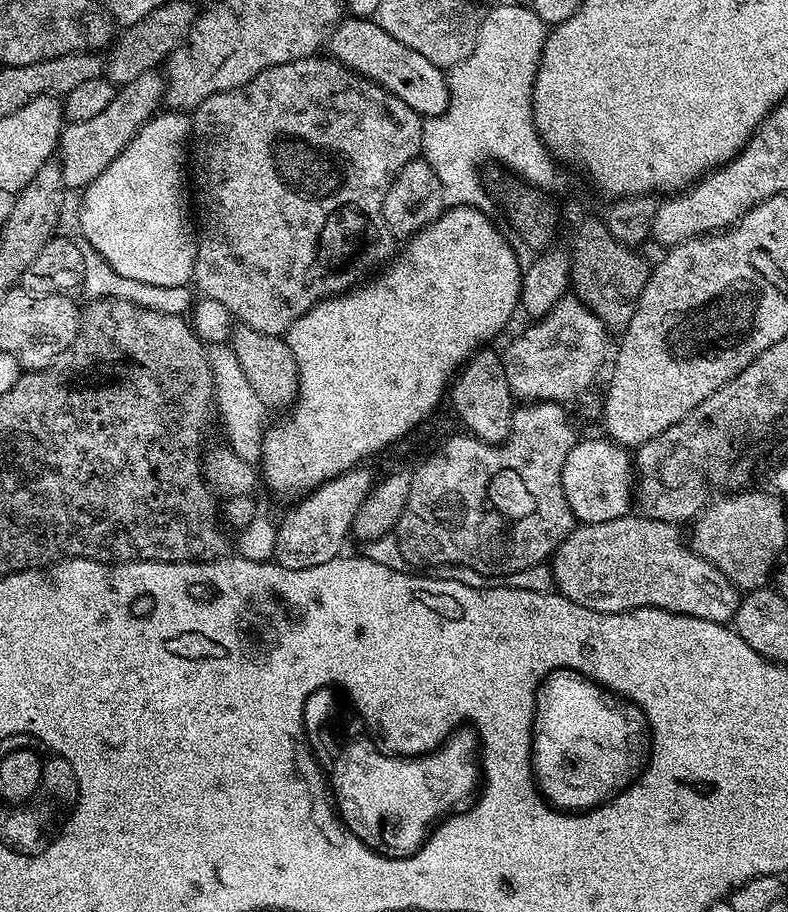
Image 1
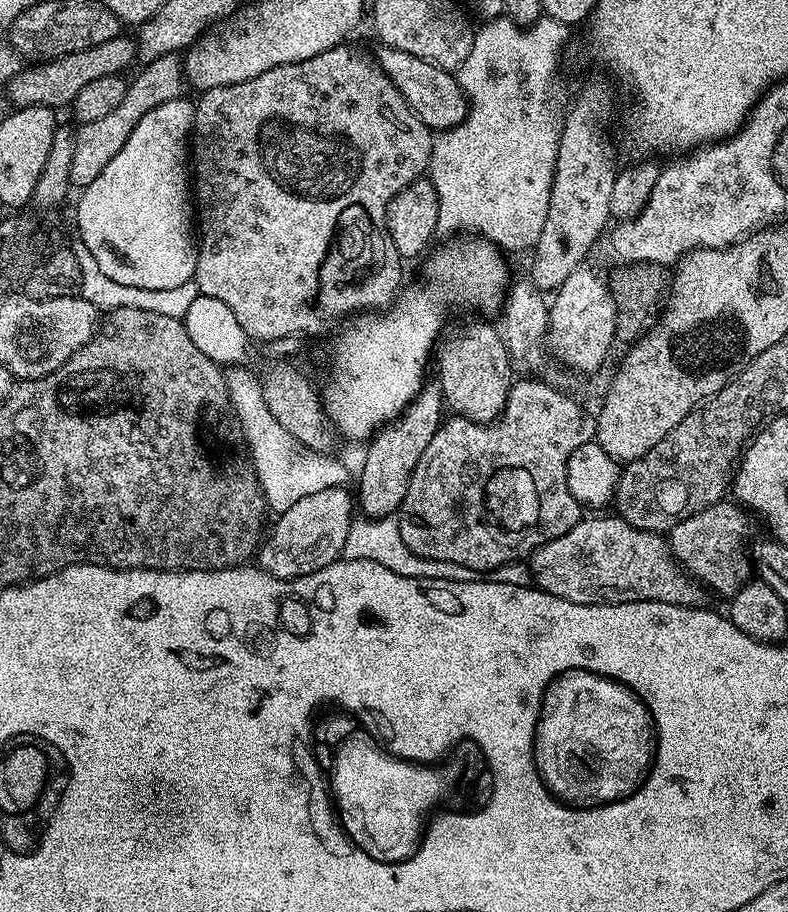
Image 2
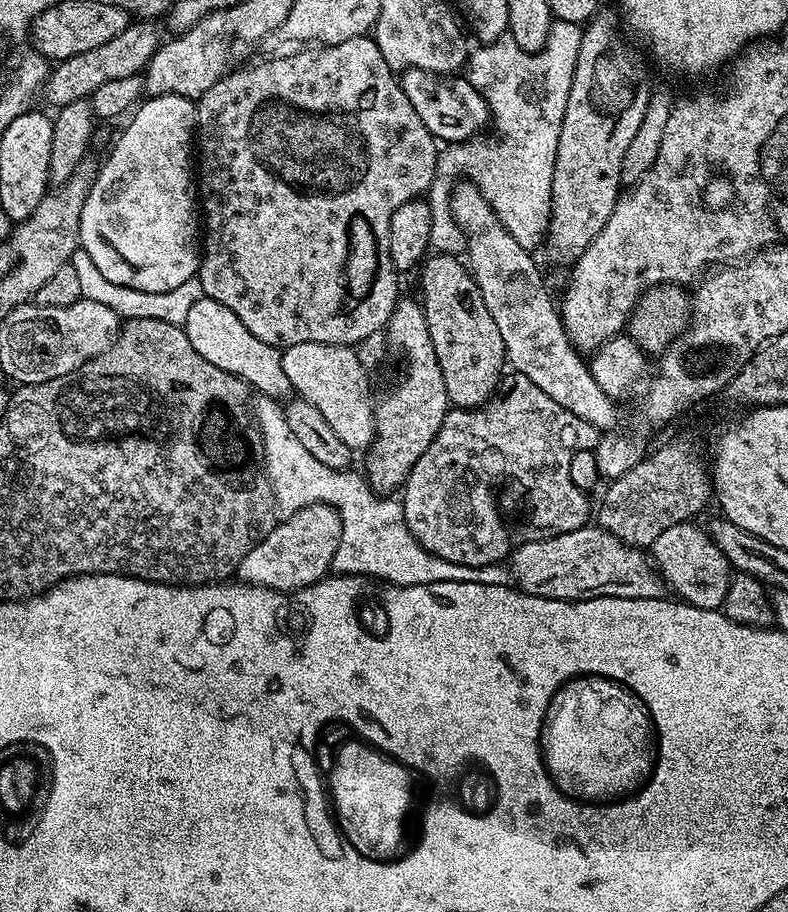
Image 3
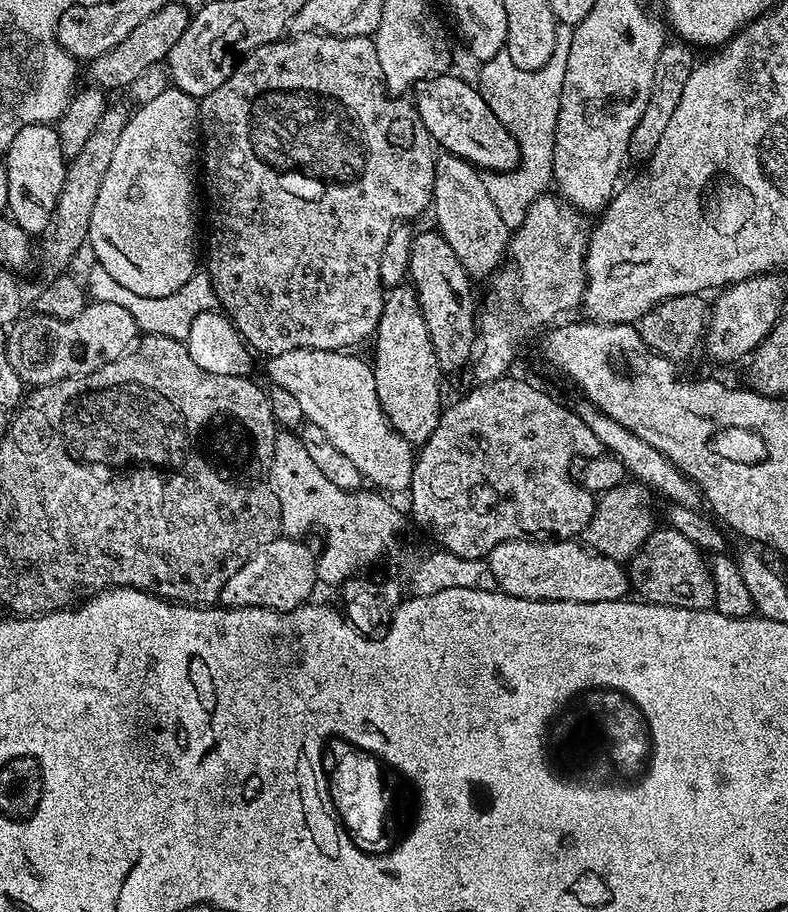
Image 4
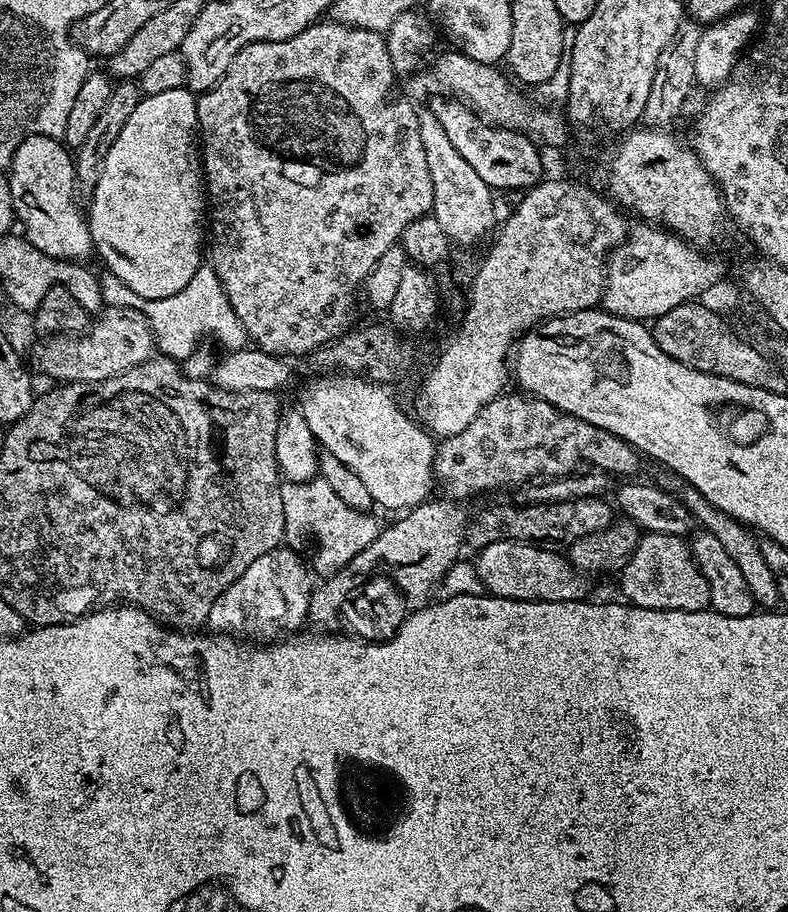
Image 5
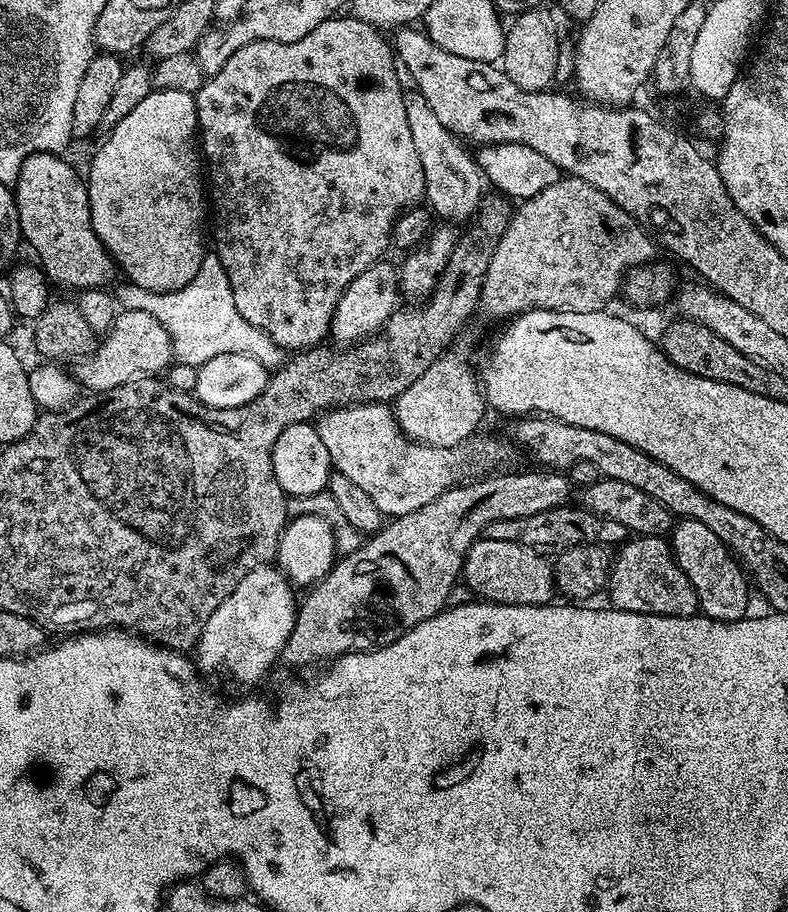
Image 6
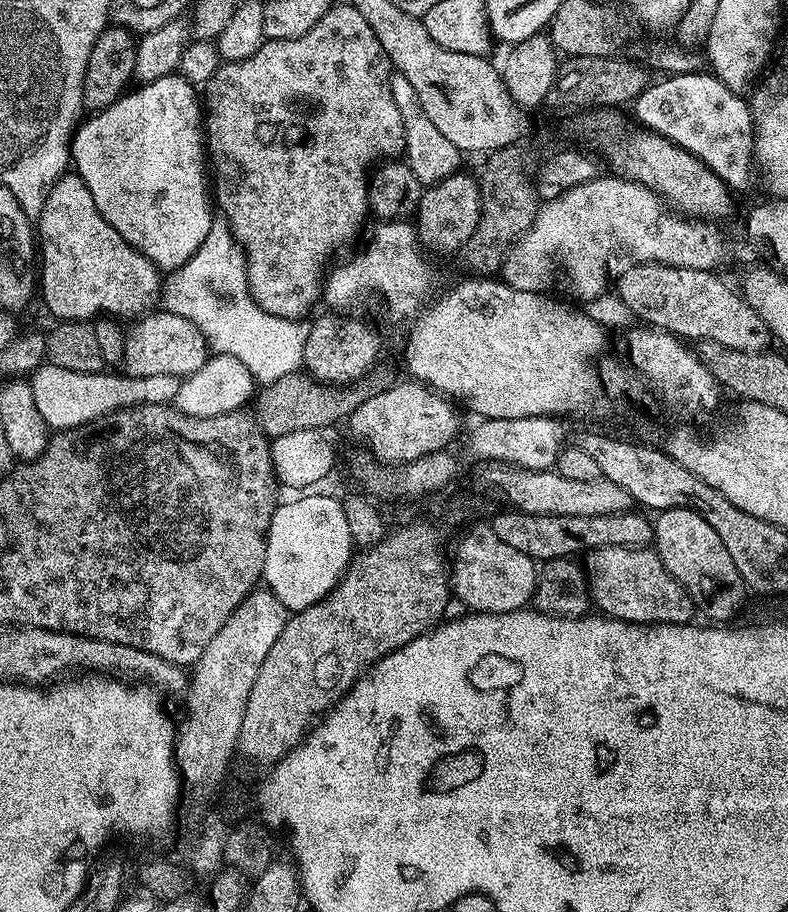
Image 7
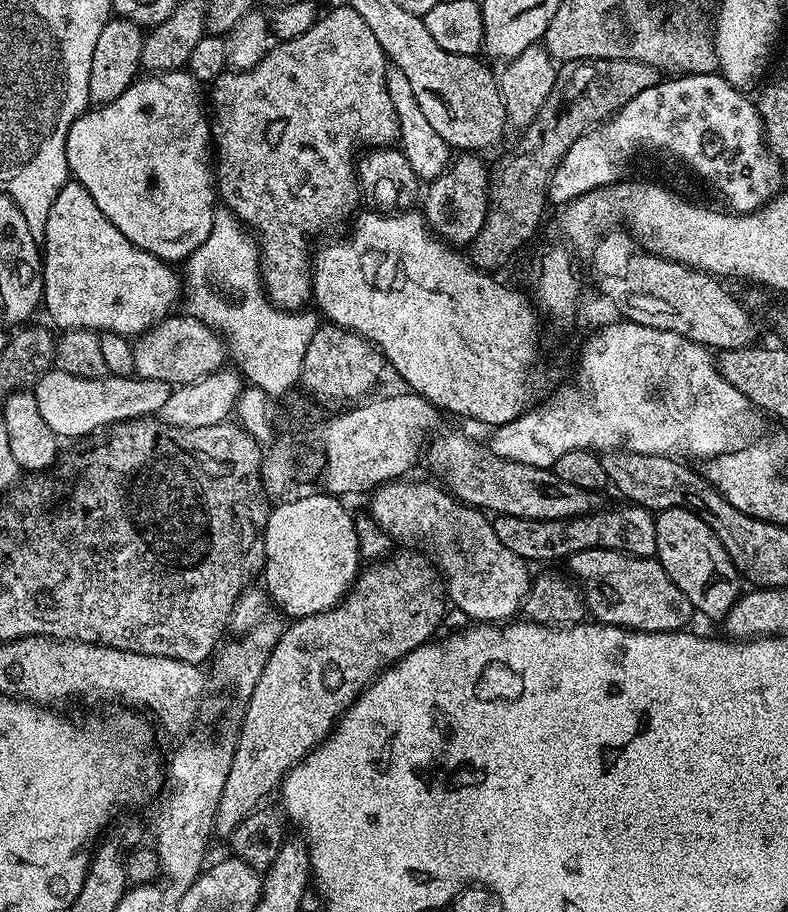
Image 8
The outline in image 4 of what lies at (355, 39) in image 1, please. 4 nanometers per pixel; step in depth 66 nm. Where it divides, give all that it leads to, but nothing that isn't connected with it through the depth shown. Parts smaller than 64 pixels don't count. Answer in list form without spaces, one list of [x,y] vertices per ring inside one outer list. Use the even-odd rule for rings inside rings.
[[[452,75],[432,76],[429,80],[421,80],[416,85],[414,103],[416,105],[416,113],[422,118],[422,126],[426,126],[426,130],[439,147],[440,144],[444,147],[441,149],[445,153],[460,156],[477,169],[485,170],[484,168],[488,168],[487,171],[489,173],[512,171],[520,162],[518,142],[508,133],[506,126],[502,126],[502,122],[498,122],[494,110],[490,110],[490,106],[484,100],[484,95],[480,92],[479,87],[473,86],[471,88],[466,81],[459,80],[458,77]]]

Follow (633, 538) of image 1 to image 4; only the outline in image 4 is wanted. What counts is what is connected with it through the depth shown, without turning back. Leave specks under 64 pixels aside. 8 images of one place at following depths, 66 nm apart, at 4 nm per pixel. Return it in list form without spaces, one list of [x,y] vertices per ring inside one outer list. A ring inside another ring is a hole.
[[[579,539],[507,540],[486,558],[499,591],[514,598],[561,600],[562,602],[606,602],[622,600],[630,592],[630,576],[625,565],[595,552]]]

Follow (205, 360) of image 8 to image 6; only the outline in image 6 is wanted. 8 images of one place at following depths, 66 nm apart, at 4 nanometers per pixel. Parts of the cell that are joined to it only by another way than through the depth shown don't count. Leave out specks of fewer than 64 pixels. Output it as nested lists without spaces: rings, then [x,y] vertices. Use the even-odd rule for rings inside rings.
[[[124,310],[97,343],[96,351],[75,365],[74,376],[85,389],[88,387],[92,392],[100,392],[92,394],[107,394],[133,380],[159,377],[173,360],[172,339],[166,326],[162,326],[154,314],[146,314],[146,310]]]

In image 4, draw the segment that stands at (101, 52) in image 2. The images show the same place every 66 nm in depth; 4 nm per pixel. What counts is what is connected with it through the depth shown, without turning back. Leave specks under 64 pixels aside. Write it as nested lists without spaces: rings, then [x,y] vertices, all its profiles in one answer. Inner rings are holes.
[[[161,3],[155,12],[151,12],[145,20],[138,22],[138,26],[134,26],[134,30],[130,30],[130,34],[126,34],[126,38],[118,42],[118,46],[110,46],[110,50],[98,54],[98,58],[87,61],[87,83],[105,90],[127,90],[130,82],[138,78],[138,74],[142,74],[150,66],[161,63],[167,57],[170,46],[174,46],[174,42],[182,38],[182,30],[186,30],[189,19],[189,9],[184,9],[180,4]]]

